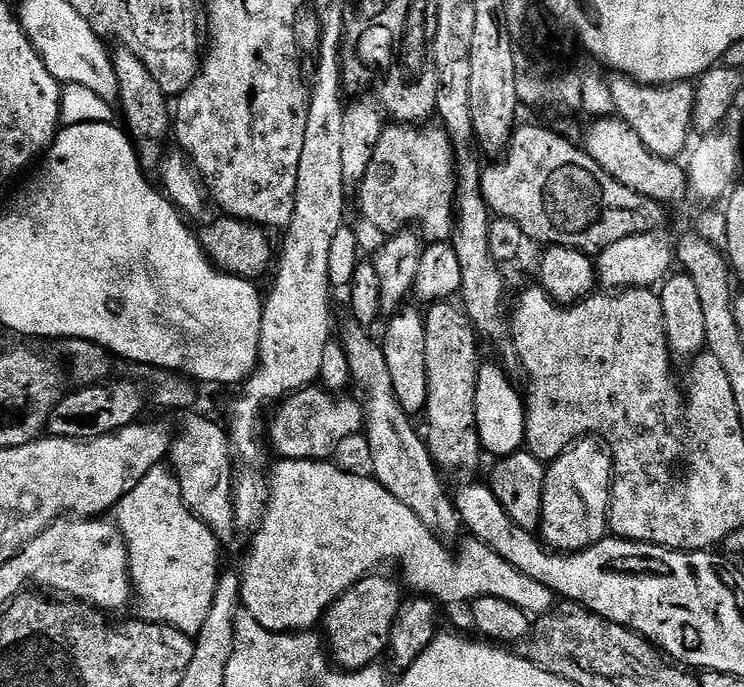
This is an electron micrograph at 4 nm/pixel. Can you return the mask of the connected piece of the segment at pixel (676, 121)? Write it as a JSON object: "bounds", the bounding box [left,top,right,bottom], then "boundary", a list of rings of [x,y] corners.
{"bounds":[610,78,696,158],"boundary":[[[616,78],[616,81],[611,81],[610,91],[615,115],[632,127],[634,134],[642,138],[653,156],[676,158],[679,157],[680,151],[683,153],[689,147],[688,132],[693,131],[692,111],[696,101],[696,90],[691,83],[657,86],[638,84],[627,78]]]}

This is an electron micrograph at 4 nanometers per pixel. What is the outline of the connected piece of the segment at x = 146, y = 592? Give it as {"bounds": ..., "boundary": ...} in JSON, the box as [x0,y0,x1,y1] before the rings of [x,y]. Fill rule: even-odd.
{"bounds":[114,474,220,638],"boundary":[[[165,474],[161,478],[160,492],[152,493],[148,486],[130,490],[130,494],[126,494],[114,509],[114,523],[124,535],[128,547],[128,574],[135,599],[140,599],[140,604],[144,607],[143,619],[150,620],[153,624],[168,624],[182,634],[195,638],[202,630],[202,622],[212,605],[212,591],[215,590],[218,579],[216,567],[220,564],[220,548],[216,545],[216,533],[184,505],[176,477],[171,474]]]}

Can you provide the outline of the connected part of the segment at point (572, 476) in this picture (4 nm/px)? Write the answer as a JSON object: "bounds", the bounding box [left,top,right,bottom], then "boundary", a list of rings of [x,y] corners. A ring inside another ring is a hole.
{"bounds":[538,439,612,552],"boundary":[[[599,439],[576,441],[547,465],[542,490],[542,518],[538,536],[557,552],[581,552],[609,535],[608,507],[612,497],[612,453]]]}

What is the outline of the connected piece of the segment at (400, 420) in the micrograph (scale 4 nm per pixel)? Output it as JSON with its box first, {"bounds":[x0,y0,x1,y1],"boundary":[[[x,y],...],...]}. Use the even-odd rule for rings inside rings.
{"bounds":[338,322,462,542],"boundary":[[[348,322],[344,333],[338,336],[346,350],[346,358],[350,362],[350,370],[355,387],[364,391],[364,430],[368,436],[368,456],[372,459],[371,475],[402,506],[410,506],[418,518],[422,518],[424,525],[431,532],[452,542],[459,532],[462,532],[460,516],[456,513],[456,505],[450,492],[444,489],[440,481],[441,469],[436,467],[428,449],[425,437],[416,433],[412,425],[413,417],[398,406],[398,398],[394,398],[394,382],[390,382],[390,370],[386,366],[386,354],[381,341],[372,337],[369,329],[361,324]],[[368,399],[368,400],[367,400]]]}

